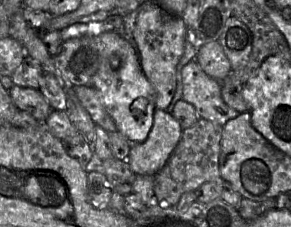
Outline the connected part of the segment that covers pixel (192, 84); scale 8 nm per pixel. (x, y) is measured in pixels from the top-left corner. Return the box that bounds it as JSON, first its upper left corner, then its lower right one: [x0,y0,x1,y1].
[181,59,240,126]

